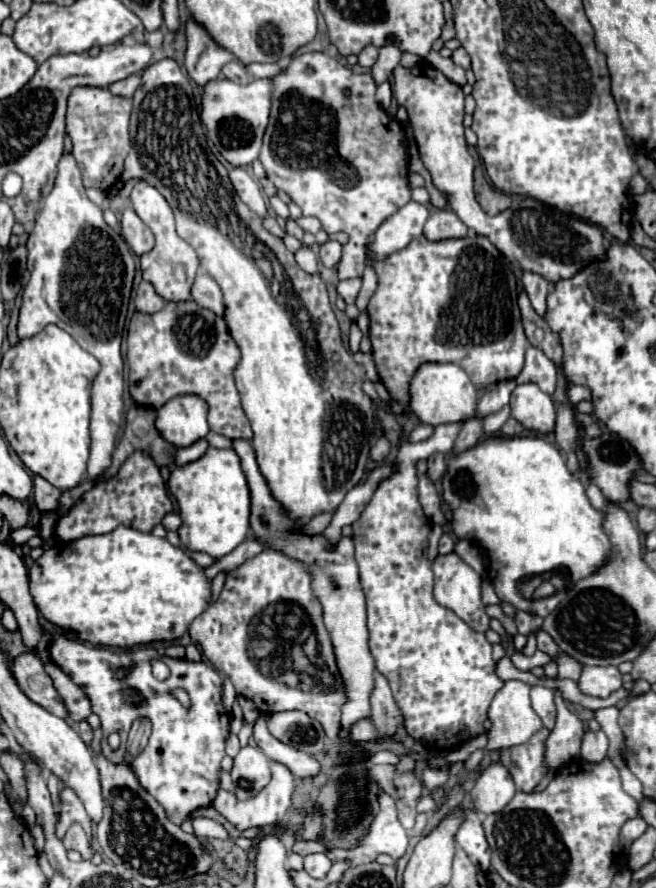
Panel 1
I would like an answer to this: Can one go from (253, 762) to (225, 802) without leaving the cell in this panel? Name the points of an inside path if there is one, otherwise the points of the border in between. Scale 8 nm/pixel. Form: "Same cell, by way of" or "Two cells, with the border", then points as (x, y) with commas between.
Two cells, with the border (235, 794), (238, 799), (246, 800), (260, 793), (270, 782), (271, 761)

